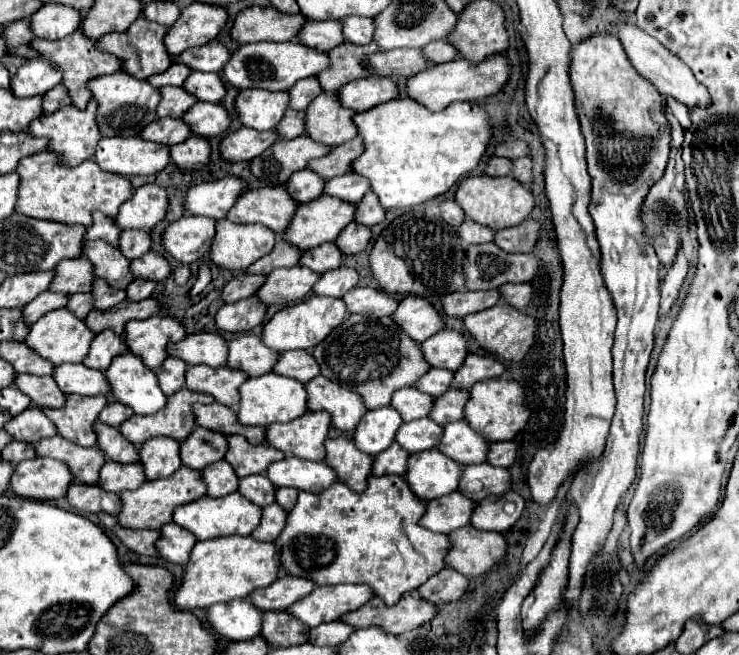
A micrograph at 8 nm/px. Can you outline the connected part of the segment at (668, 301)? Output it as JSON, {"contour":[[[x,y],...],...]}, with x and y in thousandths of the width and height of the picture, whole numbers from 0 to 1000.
{"contour":[[[919,383],[916,395],[913,395],[913,405],[903,414],[900,429],[897,429],[897,435],[894,435],[892,484],[900,484],[900,478],[908,475],[911,463],[916,460],[916,450],[919,450],[919,441],[922,441],[922,435],[924,435],[927,420],[930,420],[930,395],[927,395],[924,386]]]}

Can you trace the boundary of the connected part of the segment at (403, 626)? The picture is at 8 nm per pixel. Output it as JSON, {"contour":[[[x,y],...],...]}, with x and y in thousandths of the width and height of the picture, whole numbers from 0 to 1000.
{"contour":[[[551,905],[532,927],[521,927],[516,915],[505,911],[491,927],[461,942],[459,948],[475,954],[478,960],[516,957],[521,966],[540,969],[583,948],[586,936],[589,936],[586,921],[570,921],[570,915]]]}

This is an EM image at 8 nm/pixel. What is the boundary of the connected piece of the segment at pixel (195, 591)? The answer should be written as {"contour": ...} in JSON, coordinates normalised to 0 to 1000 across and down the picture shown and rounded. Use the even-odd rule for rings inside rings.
{"contour":[[[304,820],[304,823],[283,823],[267,826],[258,838],[258,850],[253,863],[248,863],[248,884],[234,905],[234,921],[240,930],[261,933],[280,930],[288,921],[332,915],[342,899],[361,896],[375,884],[378,875],[375,860],[375,832],[345,826],[342,820]]]}

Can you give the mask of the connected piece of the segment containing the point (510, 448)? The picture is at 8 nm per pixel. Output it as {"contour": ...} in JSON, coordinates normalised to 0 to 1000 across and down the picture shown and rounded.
{"contour":[[[694,673],[662,676],[659,707],[667,713],[689,713],[697,704],[697,695],[700,695],[700,679]]]}

